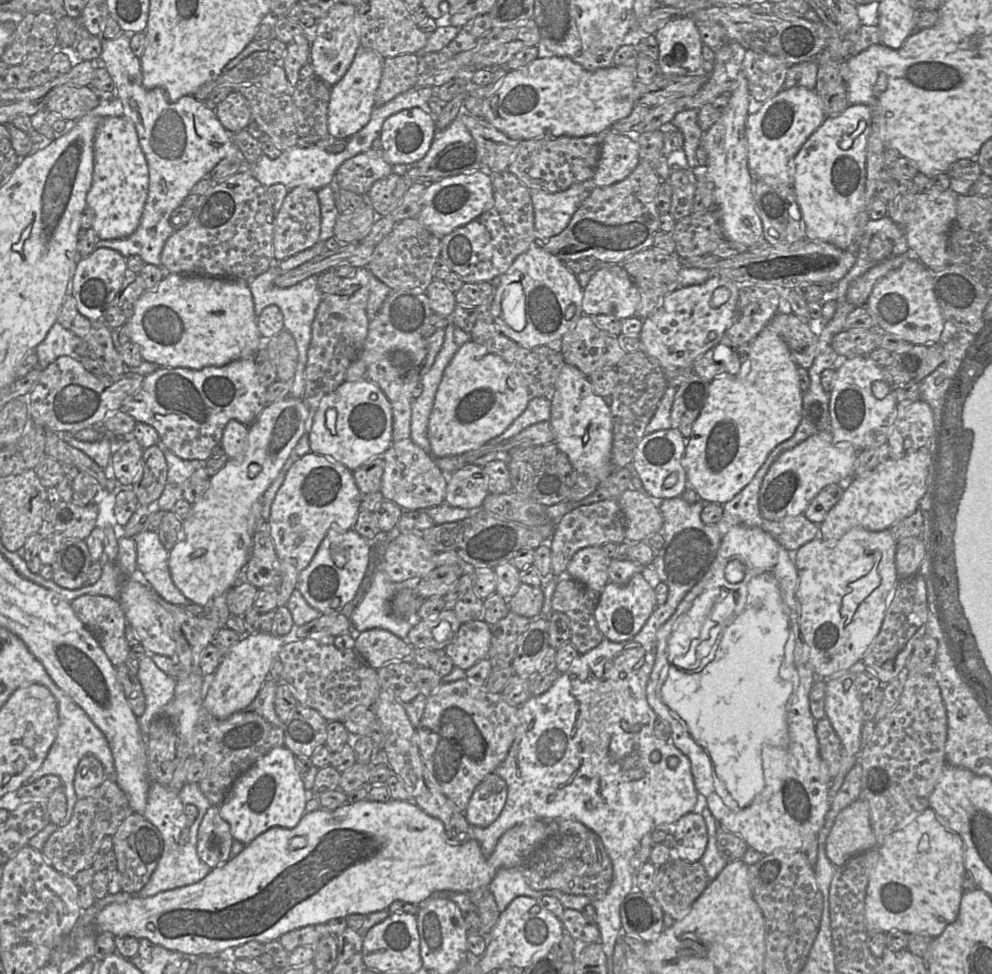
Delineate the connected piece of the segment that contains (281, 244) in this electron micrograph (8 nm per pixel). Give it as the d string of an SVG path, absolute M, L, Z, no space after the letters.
M298 186L289 190L274 219L274 259L282 261L313 247L319 242L320 225L321 214L317 191L304 186Z

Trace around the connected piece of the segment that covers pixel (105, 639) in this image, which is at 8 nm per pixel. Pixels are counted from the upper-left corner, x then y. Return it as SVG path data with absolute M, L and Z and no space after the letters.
M85 594L75 598L71 606L79 620L96 638L111 664L114 667L123 664L130 648L125 638L127 621L120 601L107 596Z

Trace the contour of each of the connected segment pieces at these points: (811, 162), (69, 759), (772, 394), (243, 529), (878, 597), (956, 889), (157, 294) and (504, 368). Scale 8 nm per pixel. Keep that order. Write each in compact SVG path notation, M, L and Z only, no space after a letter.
M865 104L848 105L839 116L826 117L797 153L793 187L807 238L829 242L842 250L849 250L857 236L857 227L864 230L870 220L868 211L864 209L864 197L867 143L871 130L871 108Z
M53 681L39 683L43 684L43 686L45 686L56 699L58 706L58 728L56 738L50 747L45 760L28 781L33 782L50 774L56 775L61 779L61 786L64 788L67 800L66 816L62 820L62 825L65 825L70 821L77 801L74 789L74 778L80 760L86 755L93 755L102 764L105 777L113 779L115 773L114 760L104 734L91 721L88 715L72 700L72 698L65 691L56 686Z
M771 323L749 344L736 348L736 351L744 358L739 374L724 374L709 383L707 399L686 440L682 461L687 485L697 493L699 499L722 506L753 479L776 446L793 436L802 418L803 392L799 385L798 366L786 342Z
M286 397L266 405L249 427L248 446L242 458L229 458L223 468L210 477L209 486L193 504L190 516L184 520L177 544L169 553L169 570L175 586L191 602L205 606L212 598L229 592L243 577L253 546L253 506L262 502L266 490L277 478L299 439L305 433L310 412L302 398Z
M853 528L841 537L834 547L827 546L820 537L817 537L801 546L794 553L794 563L797 570L797 599L800 602L800 629L804 642L808 647L809 666L817 677L827 679L836 672L850 670L856 663L862 661L865 650L881 628L888 600L898 580L895 564L896 549L897 542L890 529L869 531L863 528Z
M928 807L908 817L904 824L878 847L878 859L870 875L866 893L865 917L869 936L878 932L900 930L907 934L938 937L958 917L964 892L964 871L961 837L940 822L932 808Z
M166 274L154 289L146 290L141 295L128 322L131 341L138 345L142 359L159 367L201 370L244 358L255 360L256 353L264 344L249 285L237 279Z
M470 340L459 347L445 368L429 419L432 457L458 456L501 435L526 409L530 392L518 370Z

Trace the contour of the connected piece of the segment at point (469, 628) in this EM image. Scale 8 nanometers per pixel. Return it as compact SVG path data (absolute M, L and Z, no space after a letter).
M483 619L462 623L455 639L445 648L455 667L466 671L488 658L491 647L491 626Z

